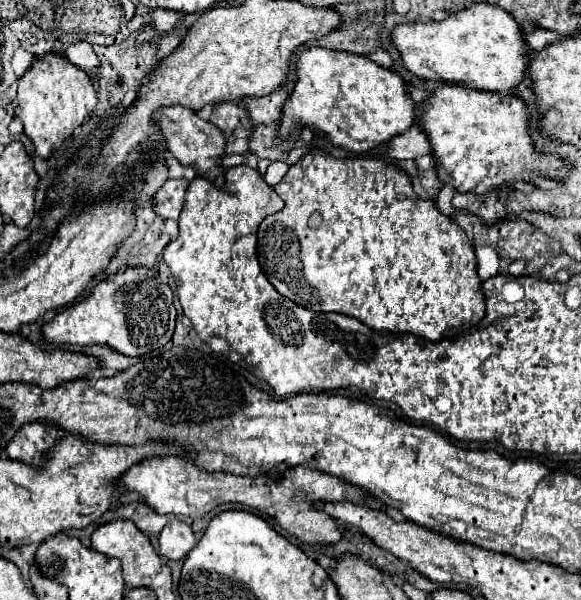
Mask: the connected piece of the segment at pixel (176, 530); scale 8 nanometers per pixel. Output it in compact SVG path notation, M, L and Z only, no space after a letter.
M173 520L159 534L159 552L169 560L183 560L195 542L195 534L185 522Z

